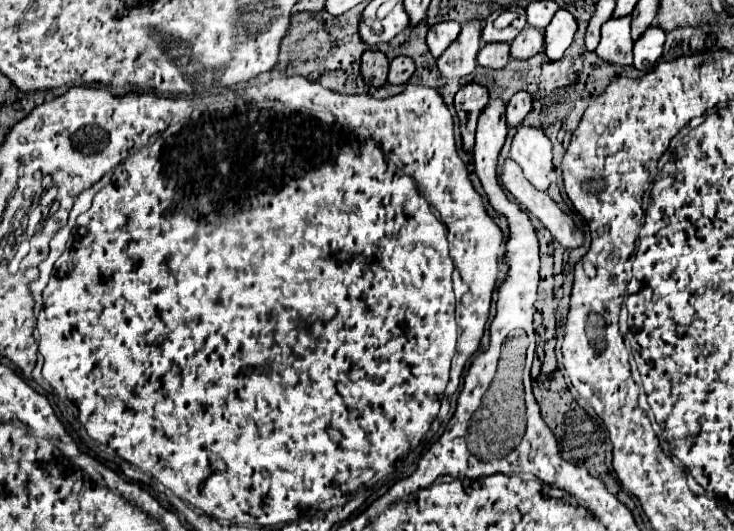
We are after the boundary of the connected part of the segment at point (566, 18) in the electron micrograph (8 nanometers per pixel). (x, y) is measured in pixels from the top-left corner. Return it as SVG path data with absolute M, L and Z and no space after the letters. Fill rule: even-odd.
M560 8L548 28L544 30L544 44L546 44L546 56L550 60L562 58L566 48L572 44L572 36L576 32L576 18L566 10Z

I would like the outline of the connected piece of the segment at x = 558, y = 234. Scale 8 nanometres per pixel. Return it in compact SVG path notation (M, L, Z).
M506 158L500 174L504 188L530 212L536 216L552 234L552 238L566 246L566 248L576 248L582 244L582 232L576 228L572 218L560 210L560 206L548 196L548 192L536 190L522 174L520 166L512 160Z

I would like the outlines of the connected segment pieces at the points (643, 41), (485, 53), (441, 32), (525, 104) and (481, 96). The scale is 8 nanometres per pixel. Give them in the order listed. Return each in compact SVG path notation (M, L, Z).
M650 26L636 42L634 42L634 66L640 72L648 72L656 66L656 60L662 56L666 34L660 26Z
M490 42L484 44L478 52L478 64L488 68L504 68L510 58L510 44L508 42Z
M444 20L444 22L430 26L428 38L426 38L430 52L438 58L456 40L458 32L460 32L460 24L454 20Z
M524 90L514 94L506 106L506 122L508 126L516 126L522 122L522 118L532 110L532 96Z
M476 82L464 84L456 94L456 114L460 118L460 132L464 140L464 148L472 150L474 146L474 132L476 132L476 120L484 106L488 104L486 88L478 86Z

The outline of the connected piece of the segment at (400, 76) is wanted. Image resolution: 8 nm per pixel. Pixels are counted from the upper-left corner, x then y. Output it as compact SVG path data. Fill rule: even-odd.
M396 56L390 62L388 82L390 84L406 84L414 72L414 60L410 56Z

